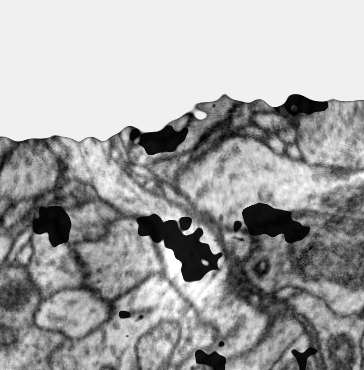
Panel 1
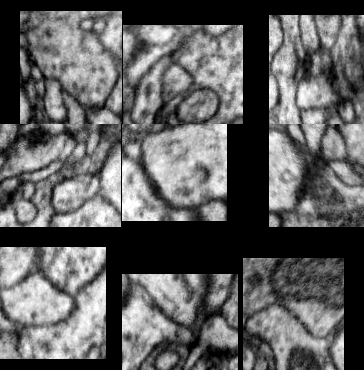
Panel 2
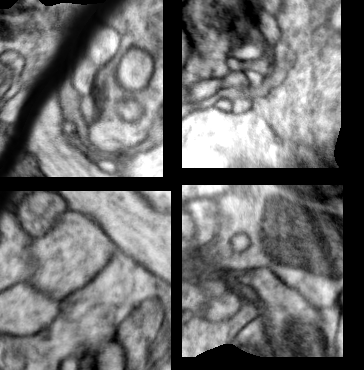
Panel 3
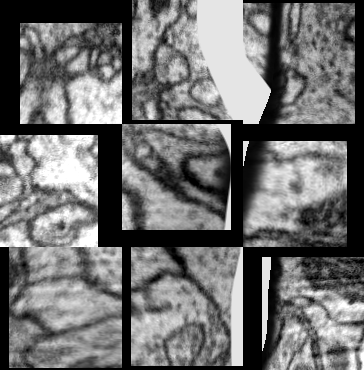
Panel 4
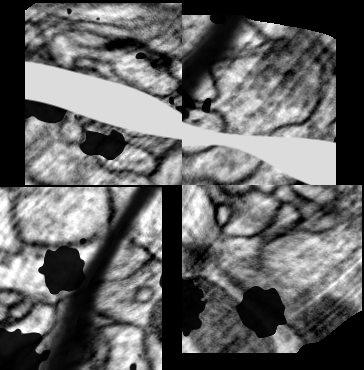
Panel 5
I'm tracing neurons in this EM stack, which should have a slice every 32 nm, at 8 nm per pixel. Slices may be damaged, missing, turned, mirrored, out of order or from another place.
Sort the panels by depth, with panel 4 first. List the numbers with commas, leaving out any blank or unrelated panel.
4, 1, 3, 5, 2

